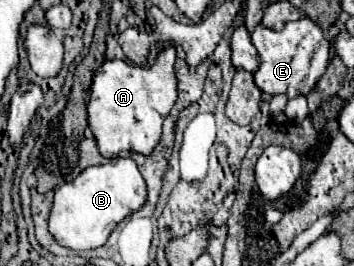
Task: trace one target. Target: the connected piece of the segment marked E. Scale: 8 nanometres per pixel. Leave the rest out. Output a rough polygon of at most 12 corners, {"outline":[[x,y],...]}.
{"outline":[[309,18],[259,24],[255,84],[307,94],[327,70],[329,42]]}

